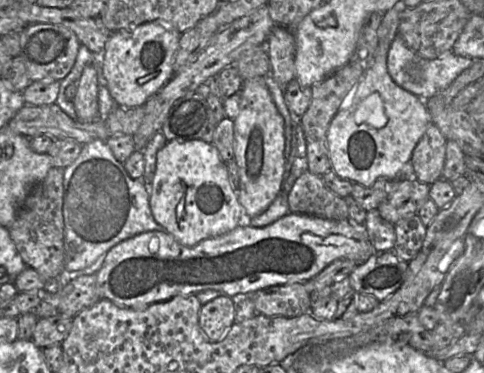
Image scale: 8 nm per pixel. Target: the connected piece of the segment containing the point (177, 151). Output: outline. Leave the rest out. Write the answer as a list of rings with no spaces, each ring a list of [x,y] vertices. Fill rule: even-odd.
[[[202,140],[168,141],[157,154],[156,171],[149,187],[153,218],[181,245],[195,246],[205,239],[224,235],[242,224],[245,219],[237,194],[230,186],[227,164],[222,161],[212,143]]]

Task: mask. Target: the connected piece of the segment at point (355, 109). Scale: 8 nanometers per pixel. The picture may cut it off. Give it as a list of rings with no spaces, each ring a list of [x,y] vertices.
[[[398,1],[383,14],[371,65],[364,70],[352,102],[335,114],[327,132],[332,170],[339,177],[364,187],[372,186],[379,179],[401,177],[410,168],[417,143],[433,123],[424,100],[398,86],[387,70],[388,51],[398,34],[400,14],[406,8],[403,1]]]

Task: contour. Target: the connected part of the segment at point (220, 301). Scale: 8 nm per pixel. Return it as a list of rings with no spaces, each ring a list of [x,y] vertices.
[[[221,295],[201,306],[199,328],[209,342],[220,341],[235,323],[236,301]]]

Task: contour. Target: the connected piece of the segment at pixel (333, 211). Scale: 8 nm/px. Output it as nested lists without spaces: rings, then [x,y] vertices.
[[[304,169],[288,193],[291,213],[332,220],[349,219],[344,198],[335,194],[324,183],[322,176]]]

